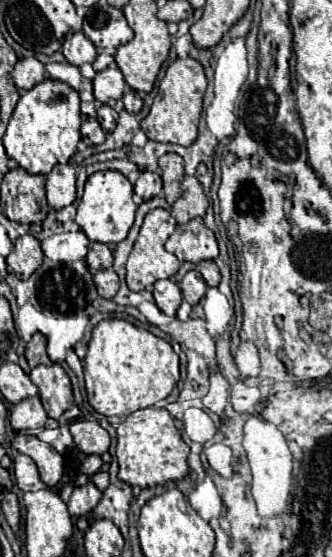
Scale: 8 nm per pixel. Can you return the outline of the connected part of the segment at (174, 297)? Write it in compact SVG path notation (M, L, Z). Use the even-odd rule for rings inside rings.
M161 279L155 283L155 289L153 289L153 297L155 297L155 303L157 307L167 313L167 315L175 315L175 311L179 309L181 305L181 289L175 281L171 279Z

